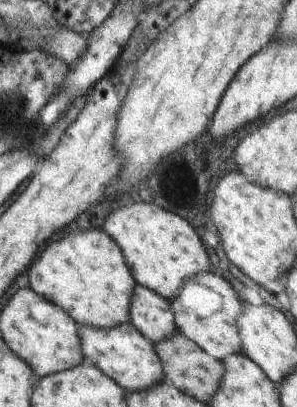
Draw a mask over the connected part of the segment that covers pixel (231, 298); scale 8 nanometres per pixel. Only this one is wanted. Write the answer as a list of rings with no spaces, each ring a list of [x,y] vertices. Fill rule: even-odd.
[[[214,272],[195,274],[183,282],[181,294],[170,302],[177,331],[195,342],[213,359],[223,361],[226,357],[242,353],[237,322],[243,300],[239,299],[239,294],[225,278]]]

